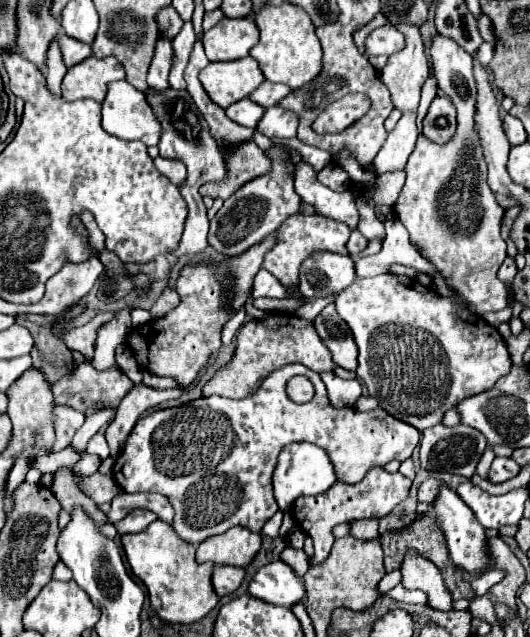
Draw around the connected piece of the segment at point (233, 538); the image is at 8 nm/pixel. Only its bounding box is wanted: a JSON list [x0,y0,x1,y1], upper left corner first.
[197,527,261,567]

